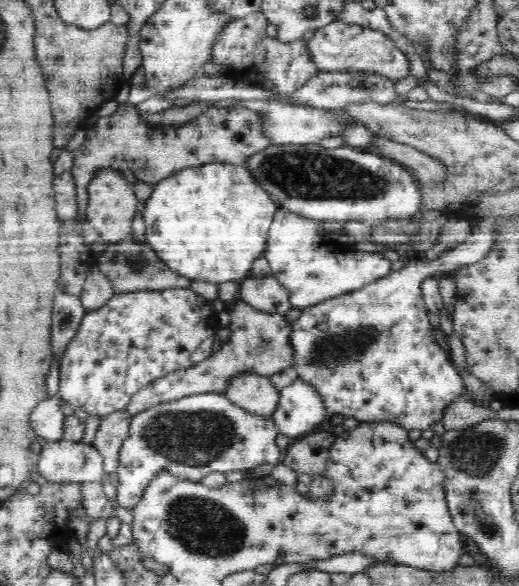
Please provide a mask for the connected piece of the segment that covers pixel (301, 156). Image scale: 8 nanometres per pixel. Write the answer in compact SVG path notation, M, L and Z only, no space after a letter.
M318 143L271 144L247 157L245 164L259 184L281 207L311 219L325 219L325 221L335 219L336 222L353 219L353 221L367 221L367 223L383 223L385 219L403 219L420 211L422 193L417 189L413 173L401 164L371 153L369 150L356 149L347 145L330 149L323 148Z

